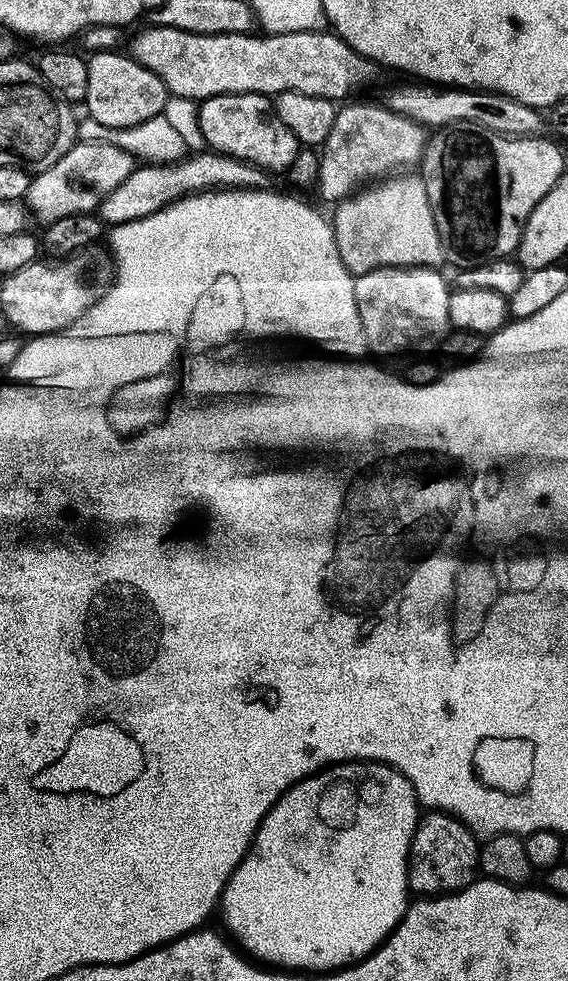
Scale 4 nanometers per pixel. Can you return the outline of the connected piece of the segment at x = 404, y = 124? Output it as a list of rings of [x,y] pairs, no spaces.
[[[380,102],[351,104],[344,106],[349,106],[349,108],[341,107],[337,111],[334,126],[320,152],[320,165],[314,192],[317,192],[324,200],[332,200],[331,202],[346,200],[353,192],[371,185],[373,182],[379,182],[393,174],[403,173],[405,170],[415,169],[421,163],[424,155],[426,132],[421,125],[402,114],[394,114]]]

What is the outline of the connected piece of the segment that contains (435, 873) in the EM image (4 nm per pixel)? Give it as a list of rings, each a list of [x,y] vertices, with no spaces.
[[[428,810],[416,822],[408,851],[408,891],[420,898],[461,892],[477,879],[481,841],[457,816]]]

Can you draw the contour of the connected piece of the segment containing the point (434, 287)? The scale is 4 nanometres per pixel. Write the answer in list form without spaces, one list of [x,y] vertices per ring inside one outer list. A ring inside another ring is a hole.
[[[375,268],[366,274],[355,277],[354,302],[358,302],[358,318],[362,318],[362,334],[366,334],[368,351],[373,357],[404,356],[407,352],[418,352],[414,354],[428,354],[428,351],[430,351],[431,348],[432,351],[439,349],[444,337],[447,336],[450,331],[450,302],[448,301],[450,284],[448,285],[438,273],[439,271],[437,271],[436,268]]]

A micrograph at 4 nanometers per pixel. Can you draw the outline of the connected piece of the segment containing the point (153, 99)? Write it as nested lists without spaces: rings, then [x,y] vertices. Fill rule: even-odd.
[[[119,51],[93,52],[87,57],[90,87],[86,90],[87,115],[102,122],[107,128],[138,126],[150,118],[161,115],[170,93],[168,87],[146,66],[134,62],[132,57]]]

